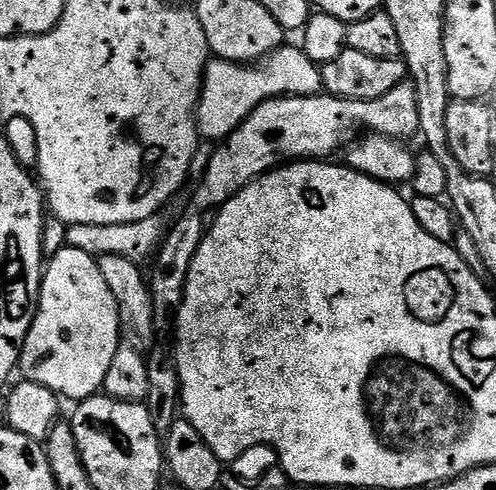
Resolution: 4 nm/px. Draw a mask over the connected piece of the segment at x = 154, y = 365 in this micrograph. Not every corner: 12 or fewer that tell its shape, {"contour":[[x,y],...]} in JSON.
{"contour":[[417,90],[278,96],[218,145],[149,272],[147,409],[181,408],[177,313],[208,217],[280,162],[419,136]]}

